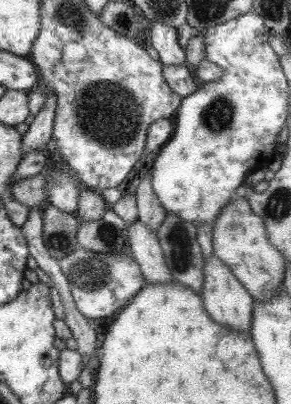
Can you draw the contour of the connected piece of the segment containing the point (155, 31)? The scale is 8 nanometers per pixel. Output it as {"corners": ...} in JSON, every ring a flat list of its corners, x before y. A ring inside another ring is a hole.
{"corners":[[145,21,145,24,150,28,150,45,158,51,163,65,186,64,186,50,178,42,176,28,161,21]]}

